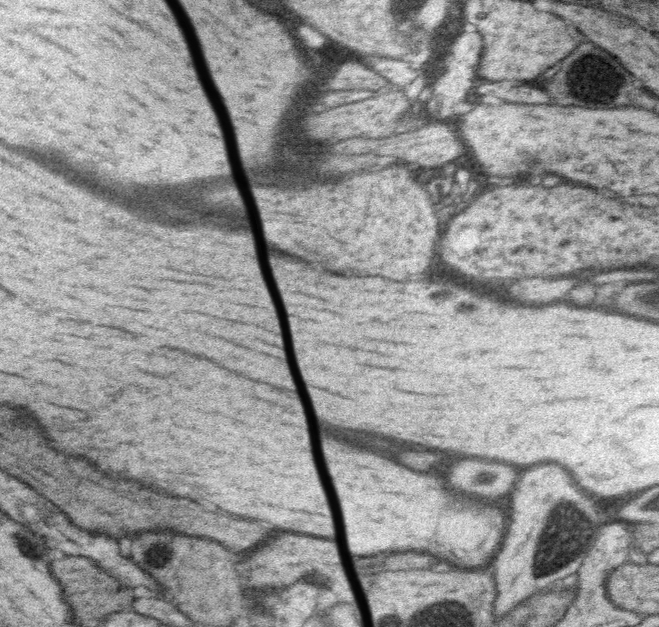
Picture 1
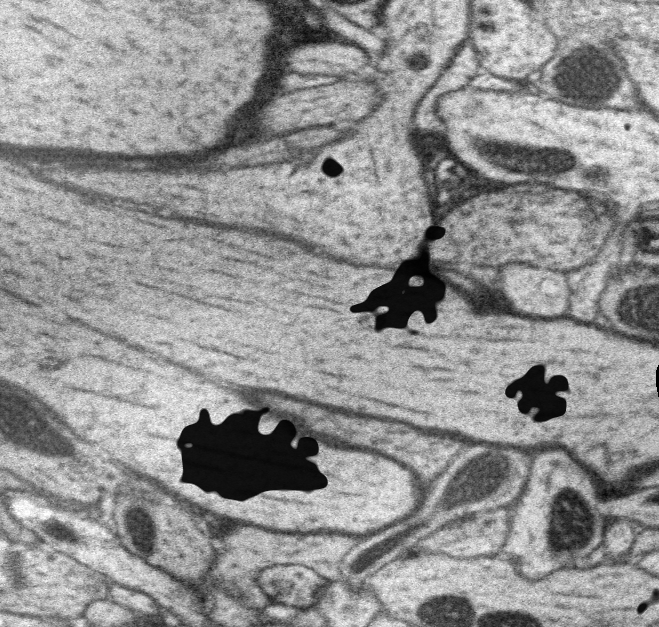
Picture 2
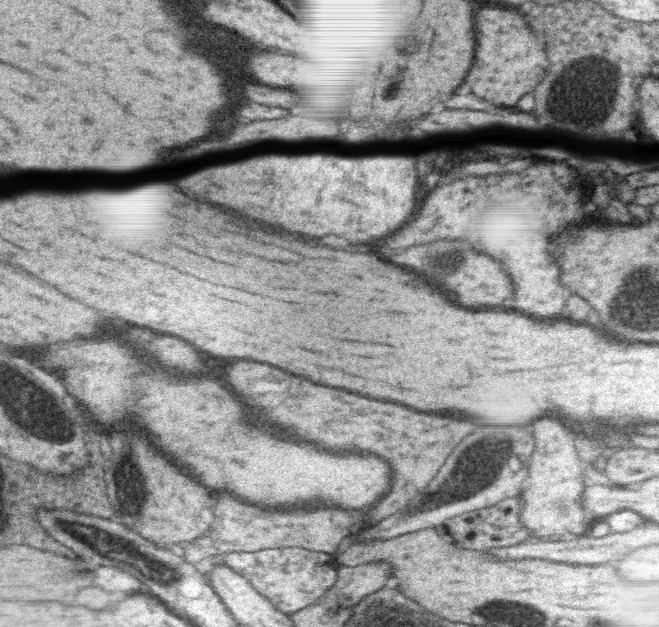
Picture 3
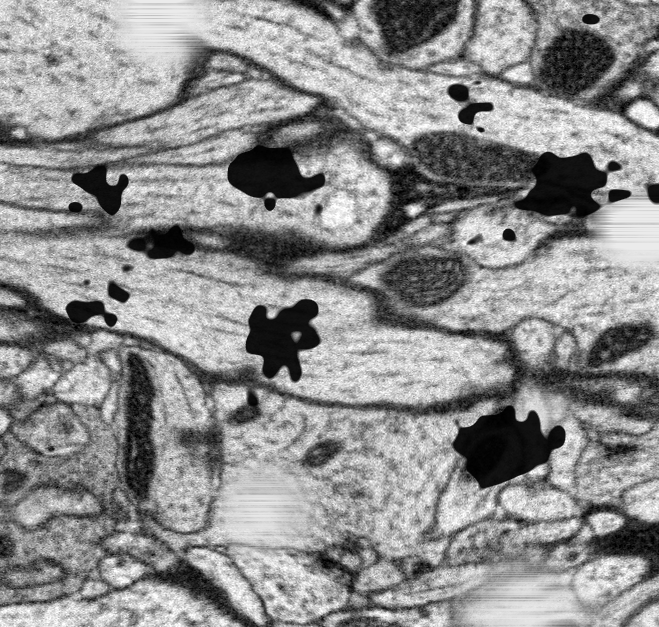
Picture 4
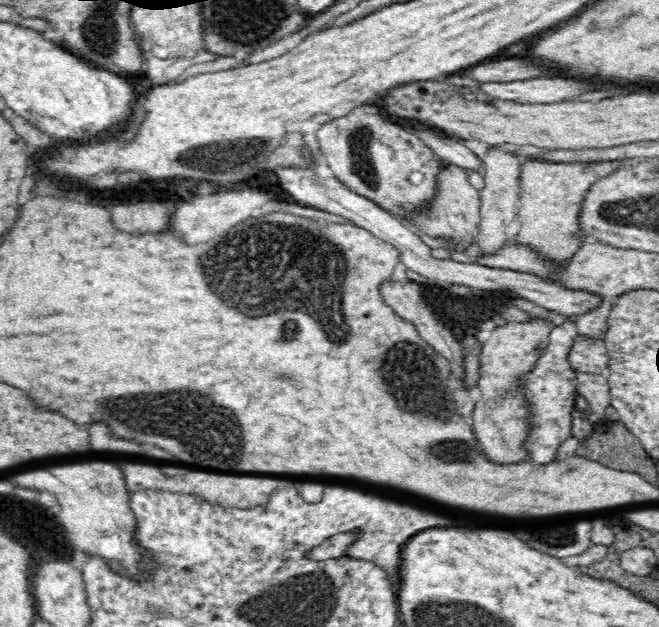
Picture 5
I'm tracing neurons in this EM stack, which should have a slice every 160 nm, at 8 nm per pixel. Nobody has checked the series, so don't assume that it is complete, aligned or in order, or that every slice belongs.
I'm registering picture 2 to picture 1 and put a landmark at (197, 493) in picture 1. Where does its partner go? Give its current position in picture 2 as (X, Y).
(183, 496)

